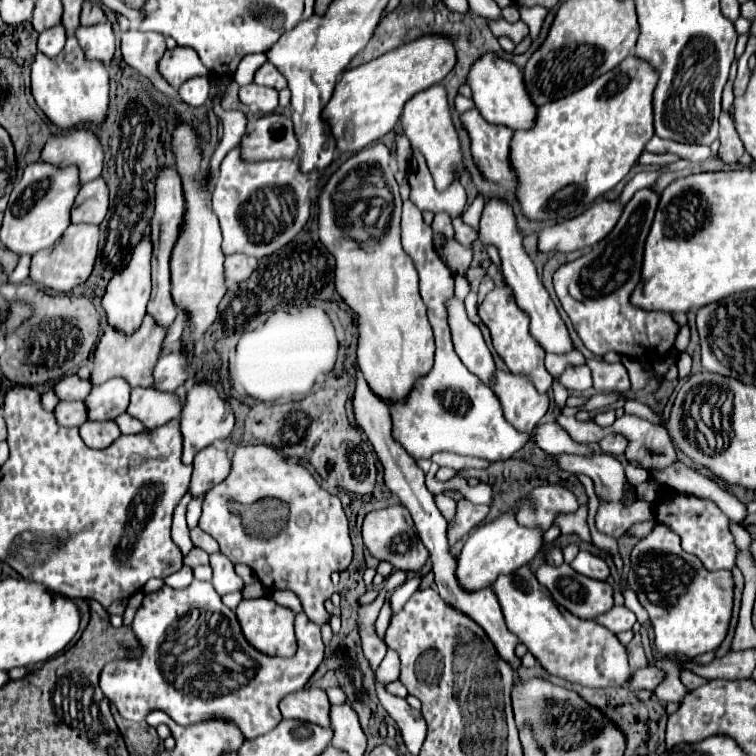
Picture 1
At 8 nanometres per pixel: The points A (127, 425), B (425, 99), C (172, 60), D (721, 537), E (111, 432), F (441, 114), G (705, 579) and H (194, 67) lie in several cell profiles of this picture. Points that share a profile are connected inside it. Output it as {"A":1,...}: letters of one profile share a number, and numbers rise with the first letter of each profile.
{"A":1,"B":2,"C":3,"D":4,"E":5,"F":2,"G":6,"H":3}

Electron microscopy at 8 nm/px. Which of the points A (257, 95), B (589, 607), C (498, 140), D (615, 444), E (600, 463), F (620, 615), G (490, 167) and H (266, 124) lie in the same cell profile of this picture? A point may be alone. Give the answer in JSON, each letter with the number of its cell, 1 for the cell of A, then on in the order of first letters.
{"A":1,"B":2,"C":3,"D":4,"E":5,"F":6,"G":3,"H":7}

